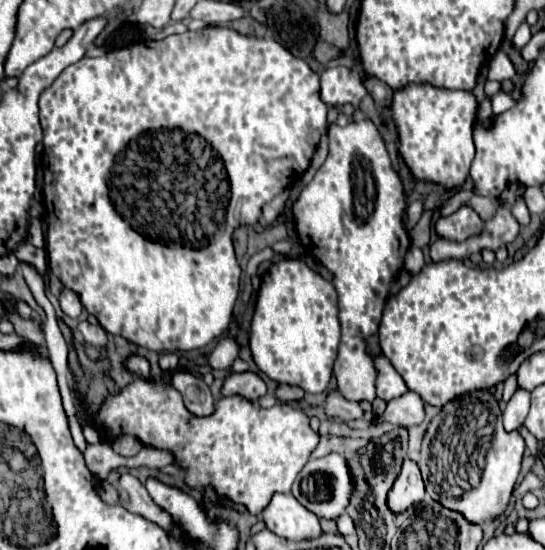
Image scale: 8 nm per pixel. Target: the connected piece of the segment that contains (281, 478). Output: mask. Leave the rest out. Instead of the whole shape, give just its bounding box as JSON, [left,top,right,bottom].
[91,374,319,516]

